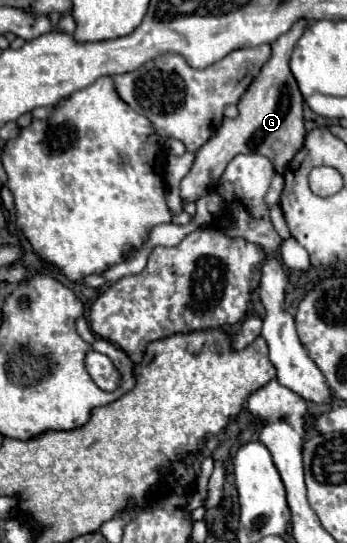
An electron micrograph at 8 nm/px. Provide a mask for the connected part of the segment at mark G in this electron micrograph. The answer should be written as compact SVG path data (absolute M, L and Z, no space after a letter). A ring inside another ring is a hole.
M305 19L297 21L285 35L281 35L271 45L271 57L263 65L261 73L255 77L255 81L247 87L243 97L237 103L239 115L235 119L225 119L217 133L195 153L195 161L191 171L181 179L181 201L197 201L201 195L205 195L223 175L223 169L227 163L239 155L239 153L261 153L271 159L275 171L279 175L285 173L289 161L295 157L295 153L303 147L305 141L305 125L303 125L303 97L299 93L297 81L289 69L289 57L303 35L303 29L309 23ZM281 143L281 151L277 151L273 145Z

